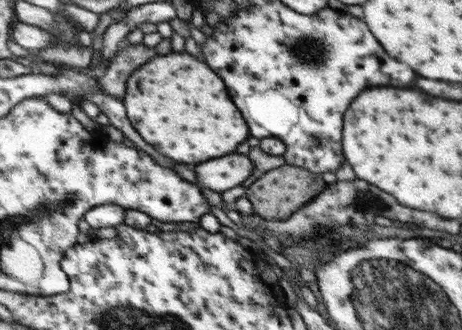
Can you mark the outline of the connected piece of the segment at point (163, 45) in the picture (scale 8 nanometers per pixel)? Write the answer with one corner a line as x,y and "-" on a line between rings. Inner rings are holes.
172,40
163,41
153,49
146,46
143,42
136,45
128,45
117,54
105,74
98,79
100,88
110,96
124,96
126,94
126,80
130,78
132,72
136,72
142,64
150,62
152,56
164,56
172,52
-
144,56
144,58
142,58

